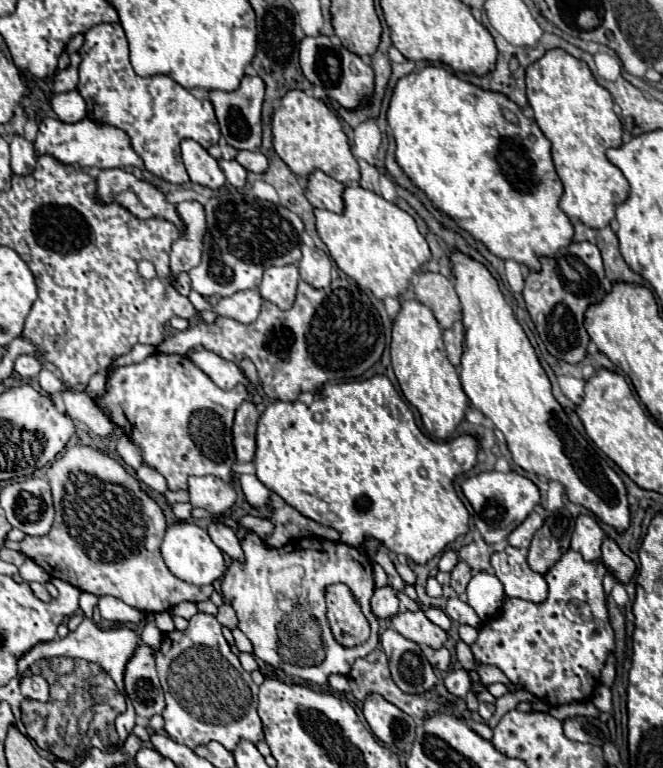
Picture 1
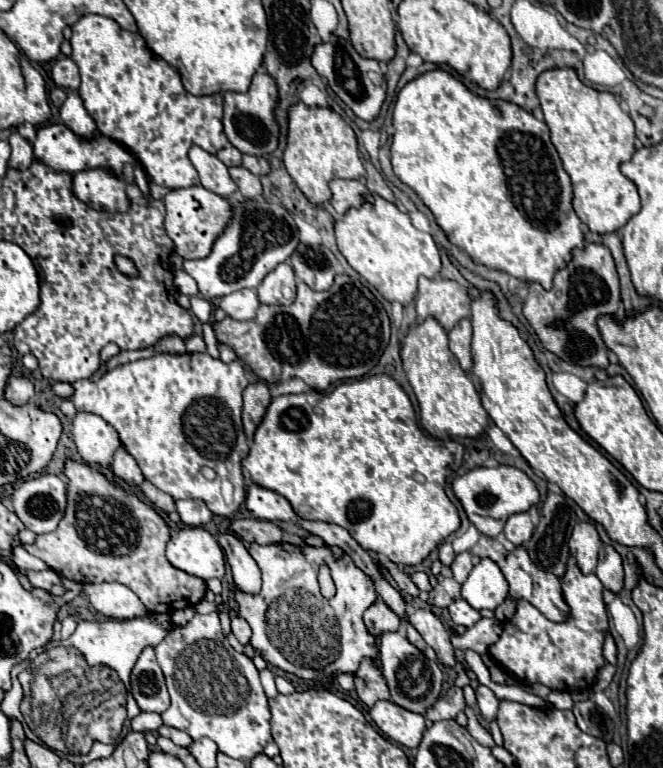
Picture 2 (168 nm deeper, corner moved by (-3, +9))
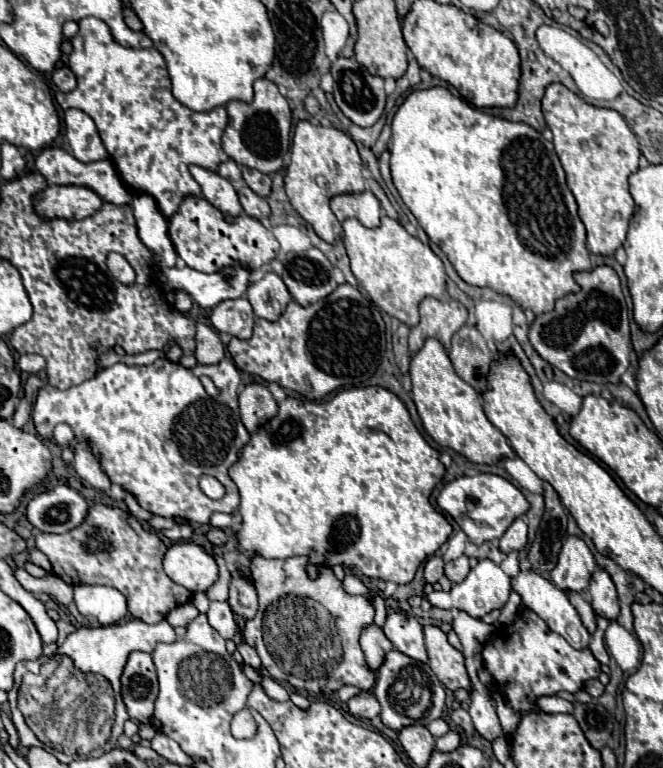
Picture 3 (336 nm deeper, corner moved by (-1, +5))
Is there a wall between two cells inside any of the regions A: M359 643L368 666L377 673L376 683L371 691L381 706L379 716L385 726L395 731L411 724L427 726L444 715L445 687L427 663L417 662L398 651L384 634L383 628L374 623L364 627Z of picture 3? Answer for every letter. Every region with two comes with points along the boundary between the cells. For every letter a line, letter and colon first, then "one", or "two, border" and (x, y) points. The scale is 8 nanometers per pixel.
A: two, border (395, 647), (383, 656), (376, 672)

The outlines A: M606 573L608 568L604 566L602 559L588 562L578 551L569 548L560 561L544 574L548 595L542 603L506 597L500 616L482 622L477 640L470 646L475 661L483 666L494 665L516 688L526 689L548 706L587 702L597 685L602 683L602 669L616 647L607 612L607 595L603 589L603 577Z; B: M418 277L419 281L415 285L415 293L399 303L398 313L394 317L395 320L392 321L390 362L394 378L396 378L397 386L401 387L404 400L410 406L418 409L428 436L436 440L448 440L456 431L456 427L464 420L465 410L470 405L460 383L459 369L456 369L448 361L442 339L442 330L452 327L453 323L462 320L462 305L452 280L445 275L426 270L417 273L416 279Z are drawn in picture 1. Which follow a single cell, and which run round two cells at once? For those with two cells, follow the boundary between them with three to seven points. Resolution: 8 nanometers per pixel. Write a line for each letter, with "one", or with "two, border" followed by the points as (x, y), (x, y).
A: one
B: two, border (412, 296), (420, 300), (432, 312), (442, 329)

